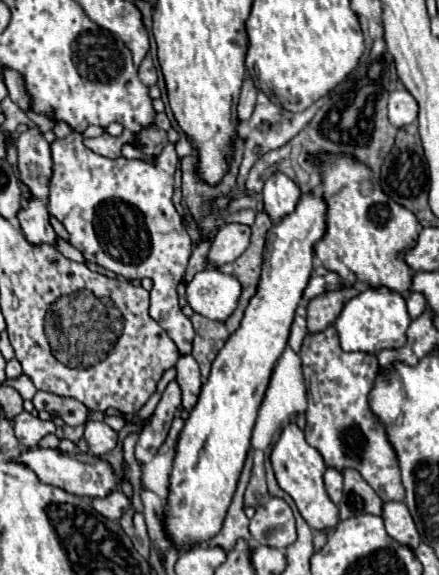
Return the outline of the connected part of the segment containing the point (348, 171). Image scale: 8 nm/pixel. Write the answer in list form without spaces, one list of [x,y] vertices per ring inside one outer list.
[[[350,154],[308,156],[318,164],[322,176],[322,196],[326,202],[326,232],[316,242],[314,254],[326,270],[340,274],[346,282],[364,282],[368,286],[388,286],[408,296],[408,278],[412,270],[404,262],[404,250],[416,244],[420,224],[404,206],[390,200],[370,168]]]

